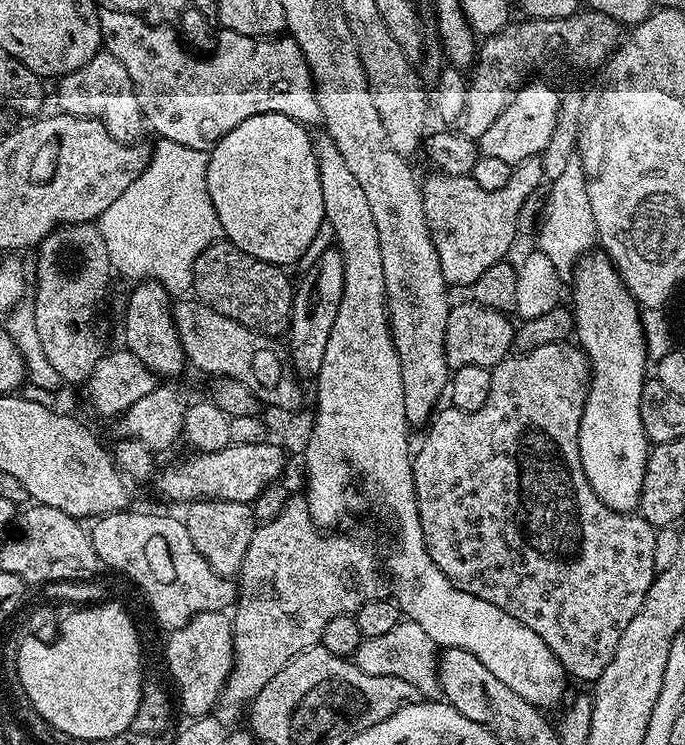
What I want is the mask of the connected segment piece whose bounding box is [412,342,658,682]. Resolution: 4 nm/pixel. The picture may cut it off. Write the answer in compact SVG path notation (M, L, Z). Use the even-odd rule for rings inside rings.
M572 342L538 346L538 350L505 356L492 369L490 395L486 397L486 406L482 406L482 410L463 412L451 406L444 406L445 408L441 407L435 413L434 419L426 428L428 437L421 442L420 448L418 444L415 449L412 473L418 502L418 518L422 522L426 550L430 558L434 558L434 566L438 566L438 570L442 570L442 574L446 574L446 578L450 578L450 582L458 586L458 590L466 590L466 594L474 594L498 606L498 610L506 610L506 614L510 614L510 618L518 618L522 626L530 626L530 630L534 630L534 634L538 634L538 638L542 638L542 642L550 646L550 650L569 677L577 676L580 680L595 682L602 670L610 666L610 658L614 658L614 650L618 650L618 642L626 626L630 626L634 614L638 614L652 581L658 575L658 569L654 562L656 529L646 523L639 514L610 510L600 501L600 496L594 494L586 478L586 470L582 470L580 423L591 379L592 369L587 354L583 348Z

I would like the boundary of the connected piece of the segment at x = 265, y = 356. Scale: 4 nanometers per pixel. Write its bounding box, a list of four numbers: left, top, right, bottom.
[172,298,304,413]

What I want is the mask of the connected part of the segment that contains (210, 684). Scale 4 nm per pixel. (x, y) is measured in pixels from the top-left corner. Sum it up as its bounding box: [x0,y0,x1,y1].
[164,611,234,718]

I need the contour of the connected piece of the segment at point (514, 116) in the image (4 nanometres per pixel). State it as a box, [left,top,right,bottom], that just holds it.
[478,83,560,166]

